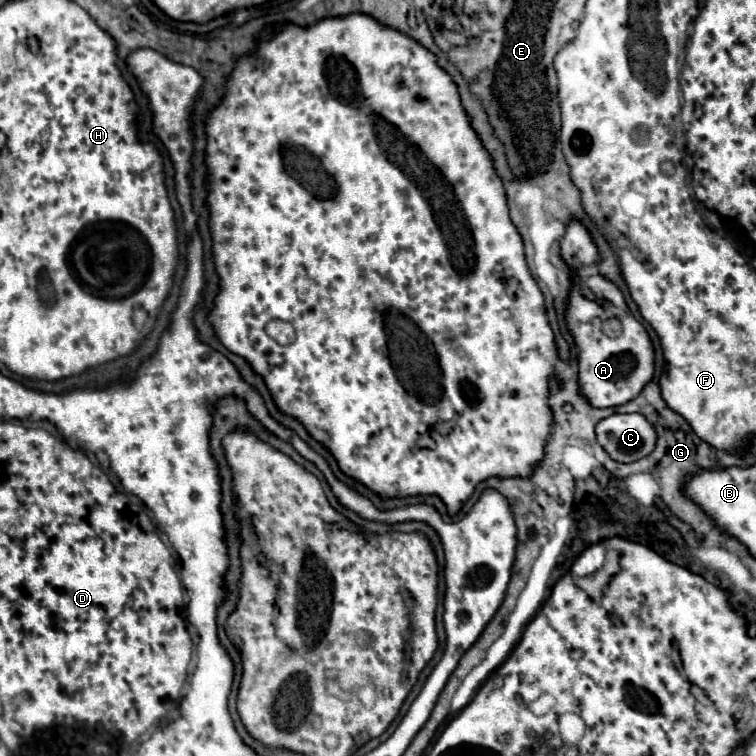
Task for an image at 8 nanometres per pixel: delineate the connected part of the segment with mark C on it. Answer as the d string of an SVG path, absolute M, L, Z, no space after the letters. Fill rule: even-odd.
M612 414L596 424L596 440L616 462L634 462L652 452L656 432L640 414Z

